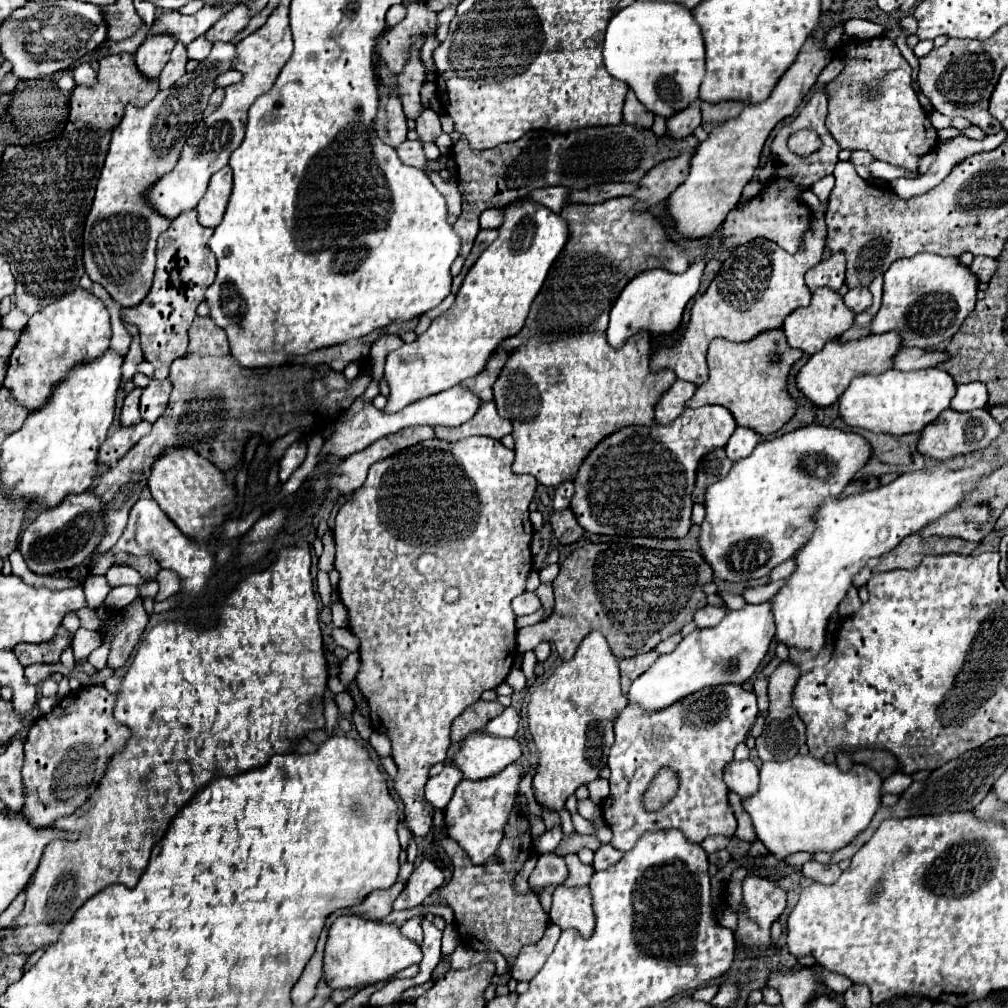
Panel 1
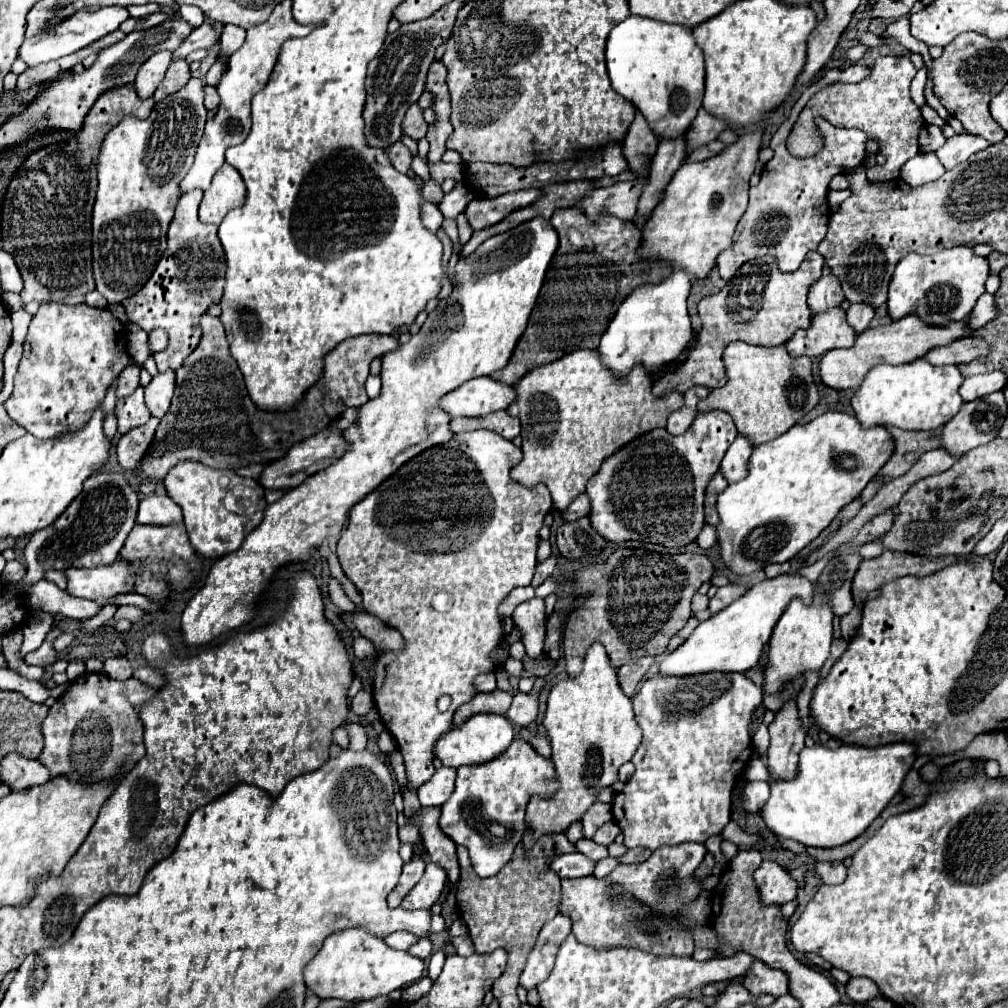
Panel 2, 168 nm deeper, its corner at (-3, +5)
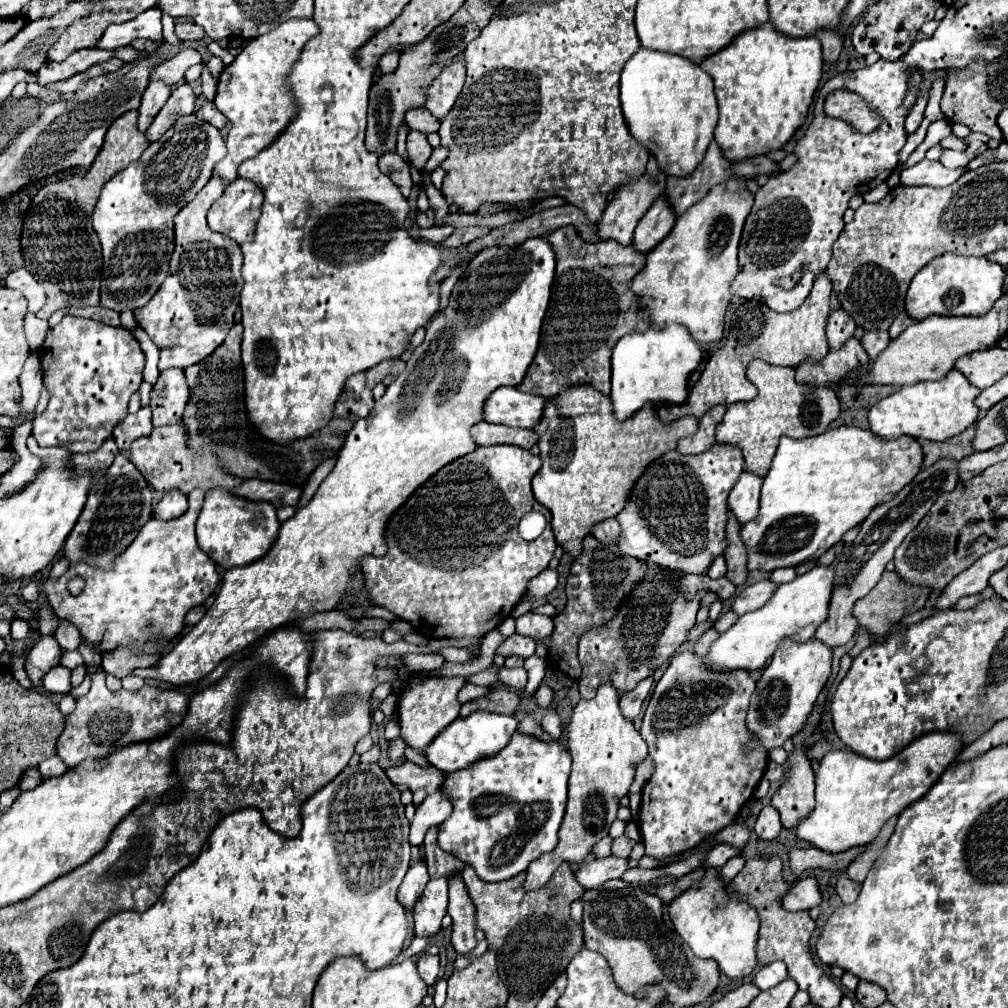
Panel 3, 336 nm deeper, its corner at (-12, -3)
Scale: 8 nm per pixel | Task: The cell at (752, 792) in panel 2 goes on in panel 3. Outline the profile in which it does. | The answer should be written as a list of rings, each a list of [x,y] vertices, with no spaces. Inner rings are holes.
[[[764,805],[762,811],[760,811],[760,815],[758,815],[758,819],[756,819],[756,827],[754,827],[756,835],[760,839],[770,841],[770,839],[778,837],[780,829],[782,829],[782,823],[780,823],[778,811],[772,805]]]

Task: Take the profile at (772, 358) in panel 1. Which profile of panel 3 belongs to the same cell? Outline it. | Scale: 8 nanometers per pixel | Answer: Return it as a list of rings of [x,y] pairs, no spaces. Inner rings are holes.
[[[752,359],[752,363],[748,363],[746,377],[758,389],[758,395],[752,401],[728,405],[724,419],[716,427],[716,441],[738,445],[744,453],[746,469],[764,477],[770,469],[780,437],[786,435],[792,439],[804,439],[824,433],[838,417],[840,401],[830,387],[798,383],[792,367],[770,365],[762,359]]]

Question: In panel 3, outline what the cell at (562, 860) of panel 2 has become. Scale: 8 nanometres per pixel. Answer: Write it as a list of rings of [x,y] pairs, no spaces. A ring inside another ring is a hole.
[[[610,855],[606,859],[584,861],[574,875],[576,875],[576,881],[584,889],[596,889],[596,887],[600,887],[602,883],[606,883],[610,879],[622,877],[622,873],[626,869],[628,869],[628,859],[620,859],[620,857]]]

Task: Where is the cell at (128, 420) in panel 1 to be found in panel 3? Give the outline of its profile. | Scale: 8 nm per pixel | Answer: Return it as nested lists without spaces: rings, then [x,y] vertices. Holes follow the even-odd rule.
[[[150,405],[140,407],[138,413],[134,415],[126,415],[122,423],[118,423],[118,427],[114,427],[114,439],[120,451],[130,449],[132,441],[136,441],[138,437],[146,437],[152,433],[152,409]]]

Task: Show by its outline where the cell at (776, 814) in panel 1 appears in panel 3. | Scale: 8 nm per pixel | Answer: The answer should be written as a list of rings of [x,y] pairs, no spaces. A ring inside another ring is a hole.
[[[928,733],[886,761],[872,761],[868,757],[860,757],[854,751],[830,751],[822,757],[822,763],[816,771],[816,807],[792,831],[800,841],[812,843],[814,847],[828,853],[840,853],[856,845],[868,845],[892,815],[898,815],[908,805],[918,801],[940,779],[960,749],[962,741],[954,733]]]

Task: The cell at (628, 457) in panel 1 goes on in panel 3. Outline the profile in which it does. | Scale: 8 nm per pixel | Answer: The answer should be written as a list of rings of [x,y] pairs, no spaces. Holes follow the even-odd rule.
[[[714,443],[708,451],[700,455],[682,455],[680,451],[666,451],[656,461],[648,465],[648,469],[634,483],[632,493],[624,509],[616,515],[620,523],[618,547],[624,555],[636,557],[646,563],[656,563],[658,567],[682,569],[684,573],[702,573],[708,569],[710,561],[716,555],[722,555],[726,549],[724,529],[726,529],[726,509],[728,509],[728,493],[738,481],[738,475],[744,469],[744,457],[740,447]]]

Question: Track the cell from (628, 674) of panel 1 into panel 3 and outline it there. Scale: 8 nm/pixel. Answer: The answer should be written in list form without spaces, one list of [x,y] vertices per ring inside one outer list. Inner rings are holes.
[[[652,677],[642,679],[632,691],[628,691],[628,693],[624,693],[624,695],[620,697],[620,709],[622,709],[622,713],[624,713],[626,719],[634,719],[634,717],[640,713],[642,703],[644,703],[646,695],[650,693],[652,681],[654,681]]]

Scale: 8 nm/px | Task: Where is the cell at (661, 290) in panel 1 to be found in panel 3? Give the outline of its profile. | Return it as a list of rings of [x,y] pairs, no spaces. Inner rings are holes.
[[[672,325],[672,327],[648,327],[646,331],[632,331],[624,335],[612,349],[612,391],[610,399],[614,403],[614,411],[618,419],[628,419],[634,411],[638,411],[644,403],[684,403],[688,395],[688,375],[698,367],[702,359],[700,345],[694,343],[692,333],[684,325]]]

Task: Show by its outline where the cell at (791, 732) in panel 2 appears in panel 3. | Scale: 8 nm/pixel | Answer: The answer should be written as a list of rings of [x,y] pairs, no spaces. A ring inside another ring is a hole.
[[[802,747],[788,753],[788,773],[770,799],[778,809],[782,825],[792,829],[814,809],[814,771]]]

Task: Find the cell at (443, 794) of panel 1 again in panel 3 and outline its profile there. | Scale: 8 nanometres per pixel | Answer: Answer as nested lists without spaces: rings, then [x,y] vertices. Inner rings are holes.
[[[436,791],[428,795],[422,805],[416,809],[414,821],[410,823],[410,845],[420,847],[424,841],[424,833],[432,825],[444,823],[452,813],[452,801],[444,791]]]

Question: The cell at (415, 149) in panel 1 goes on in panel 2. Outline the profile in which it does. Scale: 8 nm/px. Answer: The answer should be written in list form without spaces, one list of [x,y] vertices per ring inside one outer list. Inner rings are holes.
[[[399,141],[399,143],[393,143],[389,149],[387,149],[387,157],[391,159],[391,165],[401,171],[401,173],[409,173],[409,165],[411,165],[411,153],[409,149]]]

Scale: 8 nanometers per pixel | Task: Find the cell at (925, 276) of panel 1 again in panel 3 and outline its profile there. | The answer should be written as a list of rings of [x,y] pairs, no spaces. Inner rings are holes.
[[[940,255],[922,267],[910,281],[906,293],[906,313],[920,321],[930,315],[958,315],[958,317],[978,317],[992,309],[996,299],[1002,295],[1004,267],[988,261],[986,257],[960,257],[960,255]]]

